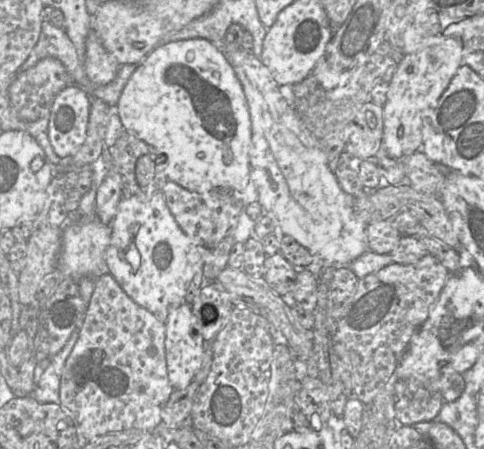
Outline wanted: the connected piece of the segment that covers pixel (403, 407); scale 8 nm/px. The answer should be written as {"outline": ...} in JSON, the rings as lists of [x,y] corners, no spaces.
{"outline":[[[433,394],[428,400],[414,400],[408,396],[396,399],[396,418],[406,426],[429,422],[439,414],[444,404],[440,394]]]}

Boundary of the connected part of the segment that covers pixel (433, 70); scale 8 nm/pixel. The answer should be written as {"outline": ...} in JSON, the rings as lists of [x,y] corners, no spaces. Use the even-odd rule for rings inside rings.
{"outline":[[[449,37],[417,53],[404,55],[390,81],[383,105],[383,145],[389,157],[401,160],[422,145],[425,122],[429,121],[442,90],[464,63],[465,52],[460,39]]]}

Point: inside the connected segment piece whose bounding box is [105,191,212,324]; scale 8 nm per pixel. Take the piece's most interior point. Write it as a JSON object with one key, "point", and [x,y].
{"point":[153,261]}

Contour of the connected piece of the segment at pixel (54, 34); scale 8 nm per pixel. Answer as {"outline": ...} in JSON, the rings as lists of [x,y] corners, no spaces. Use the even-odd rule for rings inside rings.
{"outline":[[[43,22],[39,39],[29,57],[21,65],[19,72],[25,71],[41,59],[54,57],[60,60],[72,77],[75,85],[85,89],[90,95],[93,83],[84,70],[77,50],[62,27],[56,27],[51,22]]]}

